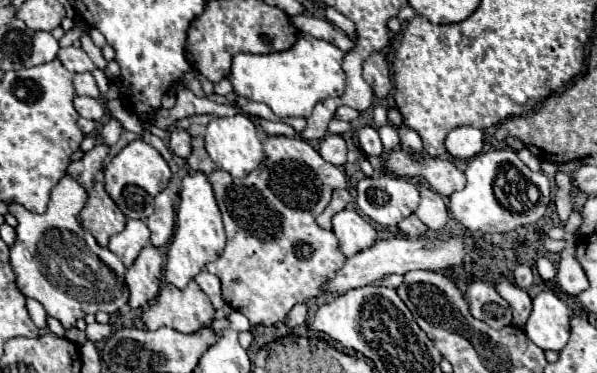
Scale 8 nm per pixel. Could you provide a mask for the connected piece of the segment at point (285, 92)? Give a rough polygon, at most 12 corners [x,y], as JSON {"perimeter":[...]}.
{"perimeter":[[299,32],[289,50],[237,54],[237,96],[279,118],[341,98],[345,52]]}

